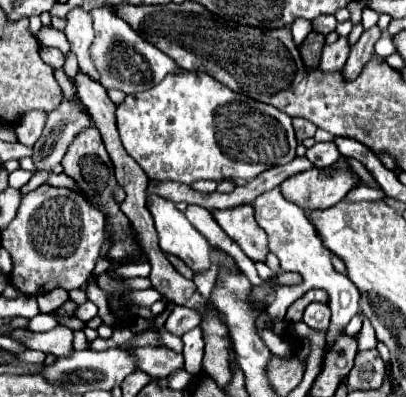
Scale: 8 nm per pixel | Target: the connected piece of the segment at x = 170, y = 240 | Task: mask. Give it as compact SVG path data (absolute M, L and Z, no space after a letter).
M148 193L148 199L150 199L150 213L152 213L152 219L154 219L154 225L156 225L156 231L158 231L158 237L160 237L160 247L164 253L172 253L176 257L180 257L194 273L200 273L204 269L210 267L210 243L206 241L206 237L202 233L198 233L190 221L184 217L182 211L176 209L174 201L166 201L164 197L152 197L154 193Z

